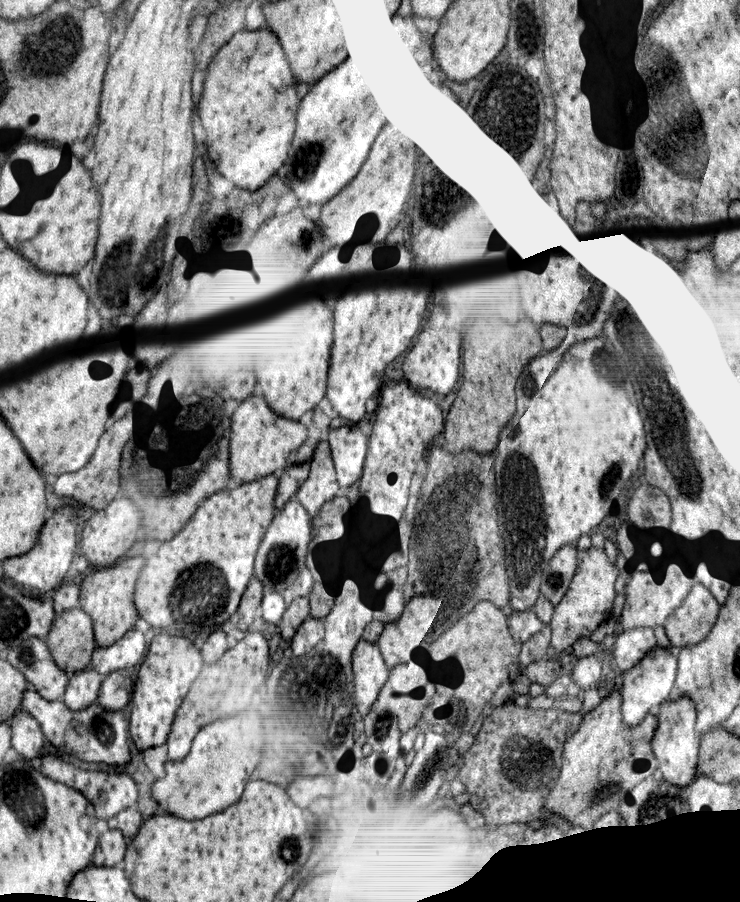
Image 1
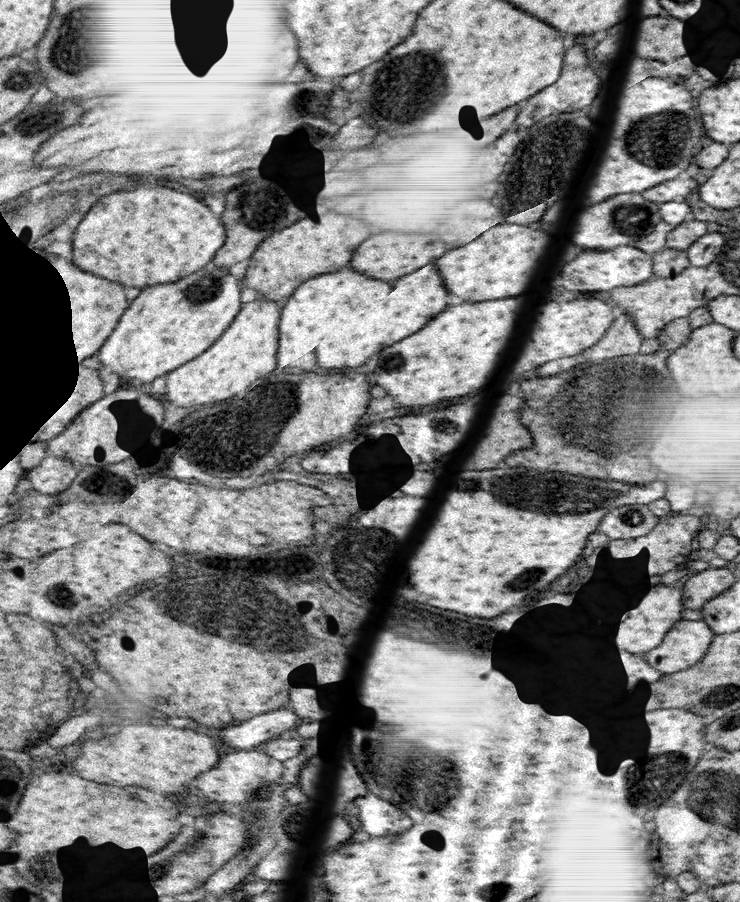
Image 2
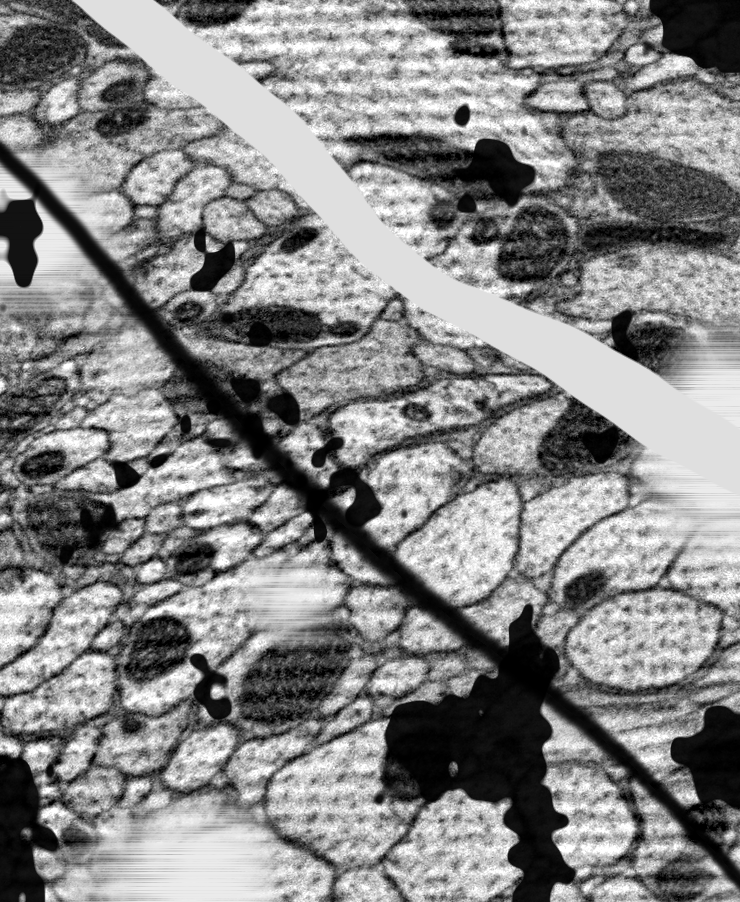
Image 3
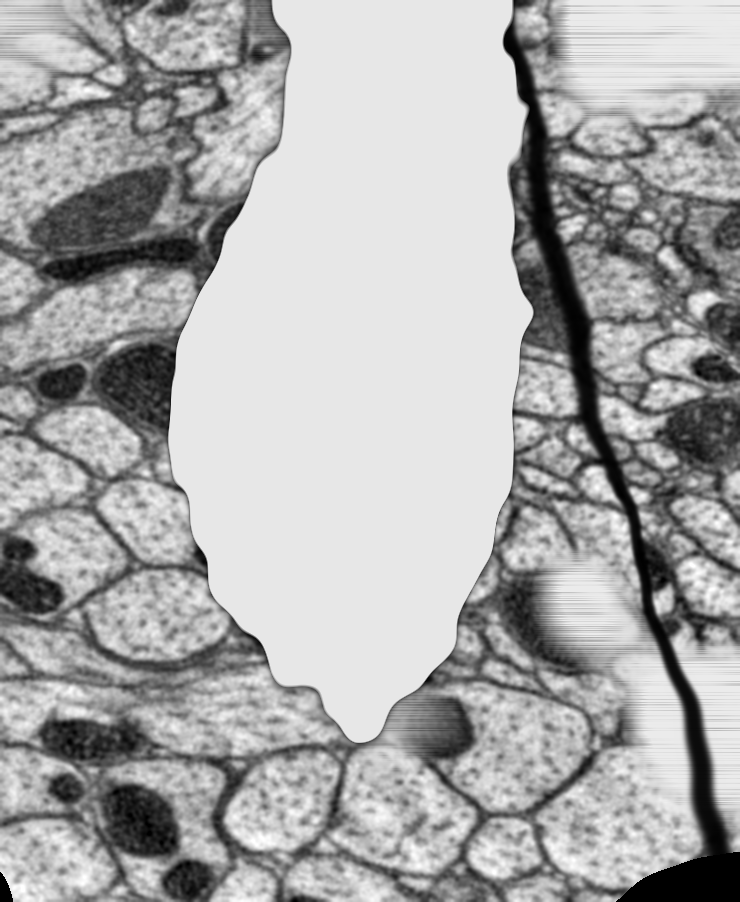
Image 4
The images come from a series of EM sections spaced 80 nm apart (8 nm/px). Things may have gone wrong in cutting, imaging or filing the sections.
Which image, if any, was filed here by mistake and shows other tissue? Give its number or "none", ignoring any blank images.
none

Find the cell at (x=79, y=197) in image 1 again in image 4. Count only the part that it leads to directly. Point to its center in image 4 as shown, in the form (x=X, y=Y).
(x=283, y=802)

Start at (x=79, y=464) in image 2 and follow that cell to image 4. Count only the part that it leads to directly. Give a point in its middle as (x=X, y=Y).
(x=108, y=445)

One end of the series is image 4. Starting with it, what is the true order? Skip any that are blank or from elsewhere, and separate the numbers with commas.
4, 3, 2, 1

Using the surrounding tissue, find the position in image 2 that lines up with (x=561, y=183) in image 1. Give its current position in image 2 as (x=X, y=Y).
(x=295, y=494)

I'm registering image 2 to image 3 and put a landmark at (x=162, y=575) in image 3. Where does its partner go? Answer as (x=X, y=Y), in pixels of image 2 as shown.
(x=665, y=209)

